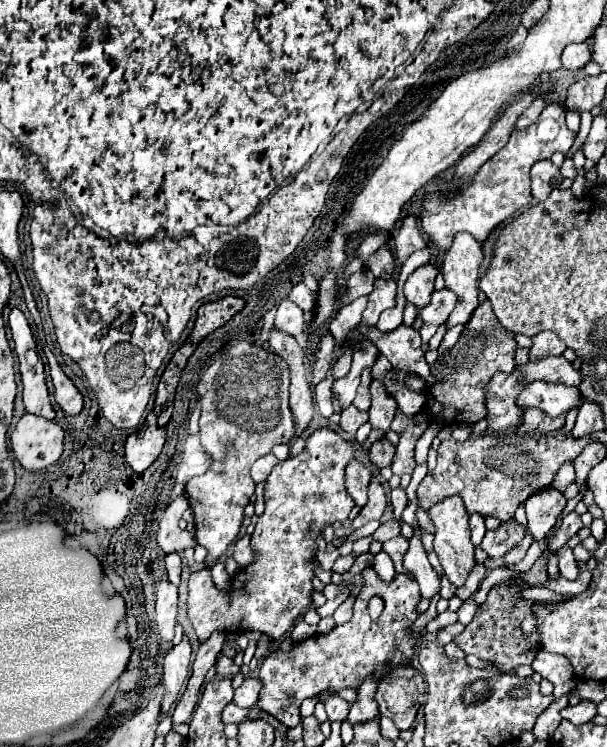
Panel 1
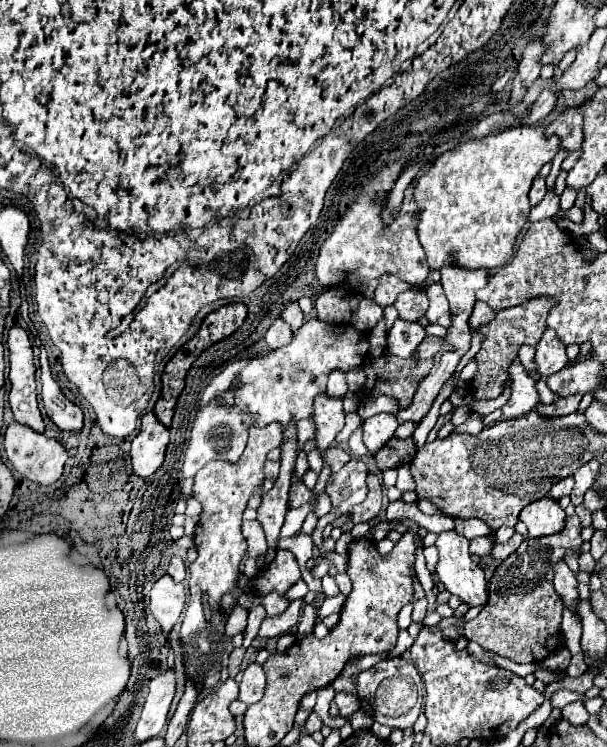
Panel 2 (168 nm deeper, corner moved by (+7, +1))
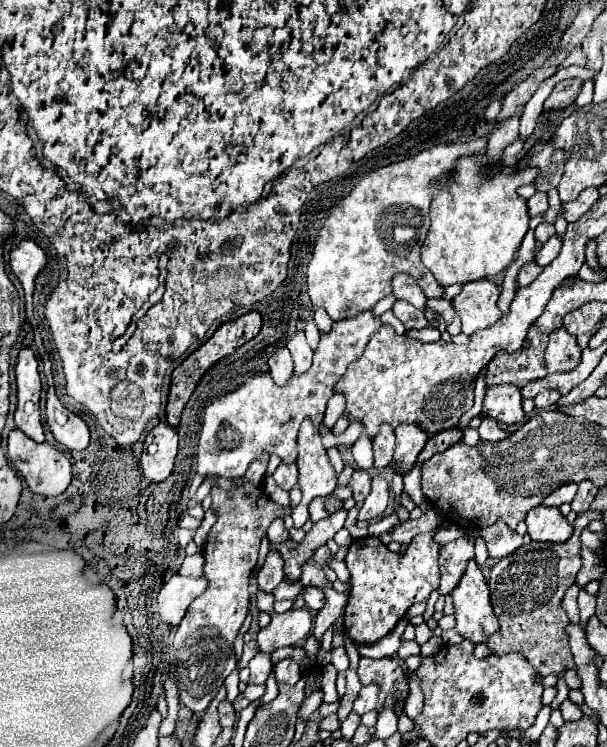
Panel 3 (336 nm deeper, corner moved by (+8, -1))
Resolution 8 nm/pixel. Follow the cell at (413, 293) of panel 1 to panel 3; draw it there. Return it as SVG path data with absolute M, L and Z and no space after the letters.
M397 301L395 307L393 307L393 313L405 325L405 329L423 329L423 327L429 325L427 319L425 319L425 313L415 309L407 301Z

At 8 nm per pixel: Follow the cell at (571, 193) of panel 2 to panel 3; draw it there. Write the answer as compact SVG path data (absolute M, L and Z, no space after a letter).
M554 234L549 241L537 252L536 263L545 267L551 263L559 254L562 247L562 238L557 234Z

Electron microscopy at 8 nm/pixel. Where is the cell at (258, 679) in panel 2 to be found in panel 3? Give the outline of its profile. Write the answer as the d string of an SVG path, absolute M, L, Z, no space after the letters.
M259 651L251 661L249 661L249 669L251 669L251 683L257 683L257 685L263 685L267 675L271 673L271 655L269 653L263 653Z

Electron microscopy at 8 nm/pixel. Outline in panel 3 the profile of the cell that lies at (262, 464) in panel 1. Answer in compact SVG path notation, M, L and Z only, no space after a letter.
M281 463L277 469L275 469L275 473L273 473L273 479L275 479L275 483L283 489L283 491L291 491L293 487L295 487L295 483L297 483L297 465L293 463L293 465L285 465L285 463Z

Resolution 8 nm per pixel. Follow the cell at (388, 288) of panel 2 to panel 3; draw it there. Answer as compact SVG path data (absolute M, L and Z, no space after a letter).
M399 273L393 277L393 293L397 299L407 299L413 307L417 307L421 311L425 309L427 297L409 273Z

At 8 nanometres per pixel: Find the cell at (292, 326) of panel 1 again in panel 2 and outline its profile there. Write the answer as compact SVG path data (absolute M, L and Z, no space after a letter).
M278 317L278 319L274 319L272 325L268 327L264 339L266 339L266 343L270 345L270 349L278 349L278 347L290 343L292 335L294 335L294 333L290 331L290 325L288 325L282 317Z

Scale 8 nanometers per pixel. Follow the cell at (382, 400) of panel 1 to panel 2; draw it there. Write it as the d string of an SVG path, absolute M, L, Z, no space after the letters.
M378 413L364 421L362 435L364 435L364 445L368 447L370 455L374 455L380 447L386 445L386 441L394 437L396 427L398 427L396 415L390 415L390 413Z

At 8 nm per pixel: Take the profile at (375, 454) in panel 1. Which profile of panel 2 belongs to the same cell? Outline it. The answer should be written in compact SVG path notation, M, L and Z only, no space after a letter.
M390 439L390 443L386 443L386 447L382 447L382 451L374 455L374 459L380 471L384 471L384 469L394 469L400 461L412 461L414 453L416 447L412 439Z

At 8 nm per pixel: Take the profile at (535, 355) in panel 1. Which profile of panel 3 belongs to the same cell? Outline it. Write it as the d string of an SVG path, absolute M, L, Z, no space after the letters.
M557 329L555 333L549 335L549 345L545 349L545 367L549 373L555 373L555 371L561 371L561 373L567 373L567 371L573 371L579 363L581 363L581 347L577 345L577 337L569 335L565 329Z

